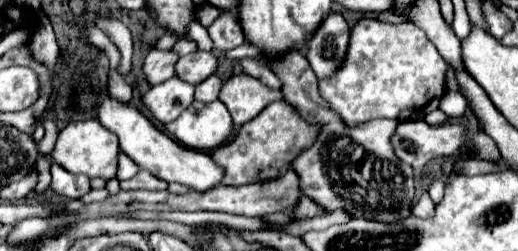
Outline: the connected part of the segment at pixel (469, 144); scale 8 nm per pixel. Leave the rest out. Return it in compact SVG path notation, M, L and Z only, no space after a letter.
M404 121L396 129L396 133L392 137L392 145L396 149L396 155L404 163L410 163L416 171L420 171L434 157L454 157L454 159L458 159L464 149L468 151L468 159L494 161L494 163L502 165L502 157L500 157L500 151L496 149L496 143L488 135L484 135L482 131L470 133L468 127L460 125L460 123L444 123L444 125L438 125L438 127L432 127L426 121Z

